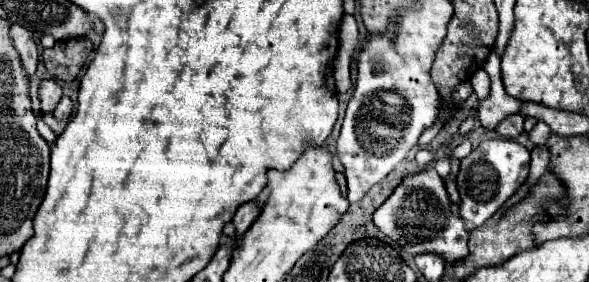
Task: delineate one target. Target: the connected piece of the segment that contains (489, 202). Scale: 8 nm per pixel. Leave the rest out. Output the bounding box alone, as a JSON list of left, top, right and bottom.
[456,140,530,228]

